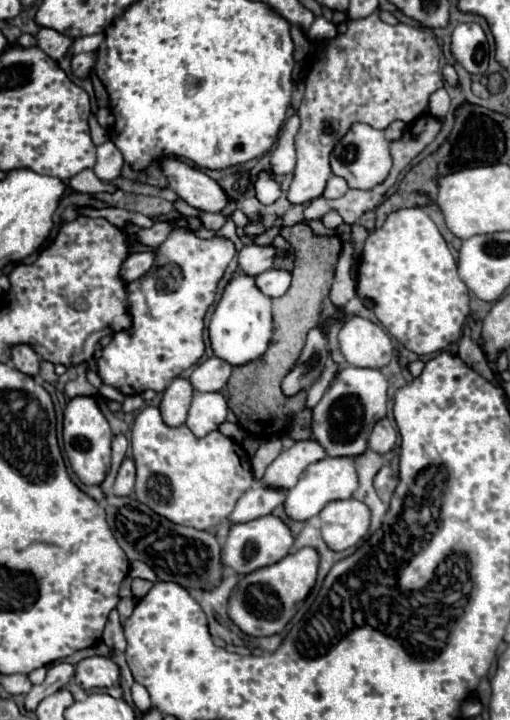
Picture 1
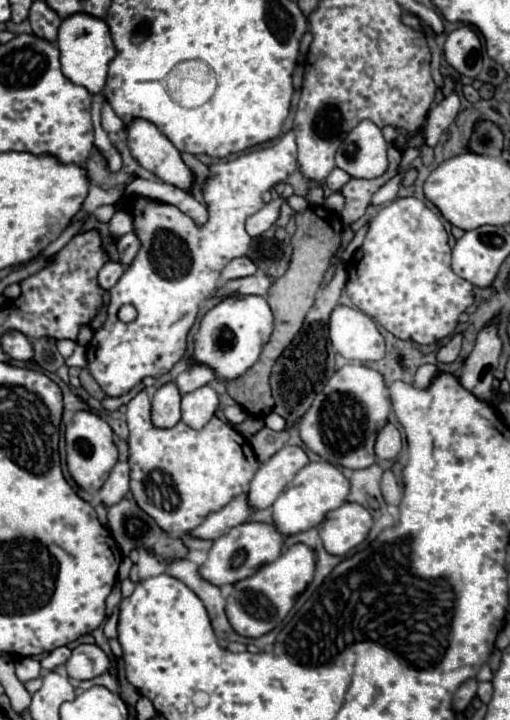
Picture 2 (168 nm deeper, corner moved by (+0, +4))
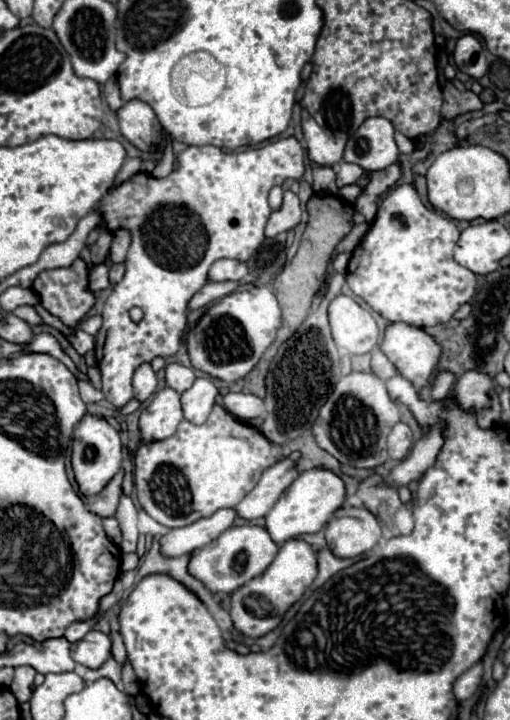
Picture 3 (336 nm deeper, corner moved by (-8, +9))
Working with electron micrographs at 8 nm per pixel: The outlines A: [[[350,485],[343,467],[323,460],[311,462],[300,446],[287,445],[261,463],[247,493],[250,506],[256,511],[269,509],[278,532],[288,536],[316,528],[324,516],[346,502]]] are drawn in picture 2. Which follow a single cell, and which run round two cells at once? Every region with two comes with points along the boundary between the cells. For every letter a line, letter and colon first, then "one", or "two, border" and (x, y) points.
A: two, border (309, 463), (291, 479), (277, 496), (270, 509)

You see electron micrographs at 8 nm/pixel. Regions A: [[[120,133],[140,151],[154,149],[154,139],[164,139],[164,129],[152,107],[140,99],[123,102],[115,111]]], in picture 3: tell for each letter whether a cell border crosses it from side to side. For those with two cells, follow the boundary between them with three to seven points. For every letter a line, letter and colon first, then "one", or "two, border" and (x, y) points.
A: one

